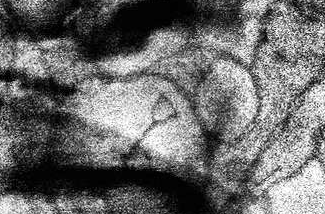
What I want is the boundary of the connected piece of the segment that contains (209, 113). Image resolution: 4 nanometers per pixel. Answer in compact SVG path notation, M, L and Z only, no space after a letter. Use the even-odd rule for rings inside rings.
M225 57L211 58L200 82L198 96L195 94L192 102L198 119L211 136L219 135L219 140L225 141L240 137L252 129L252 120L260 109L260 92L256 89L254 69L249 62Z

